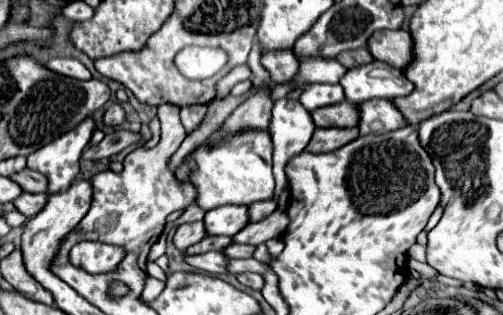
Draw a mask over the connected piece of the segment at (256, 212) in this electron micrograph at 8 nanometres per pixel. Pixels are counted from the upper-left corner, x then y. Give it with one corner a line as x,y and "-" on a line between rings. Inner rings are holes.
267,200
267,202
255,202
253,206
249,206
249,214
251,214
251,222
259,222
263,218
267,218
269,214
273,214
277,210
277,202
275,200

